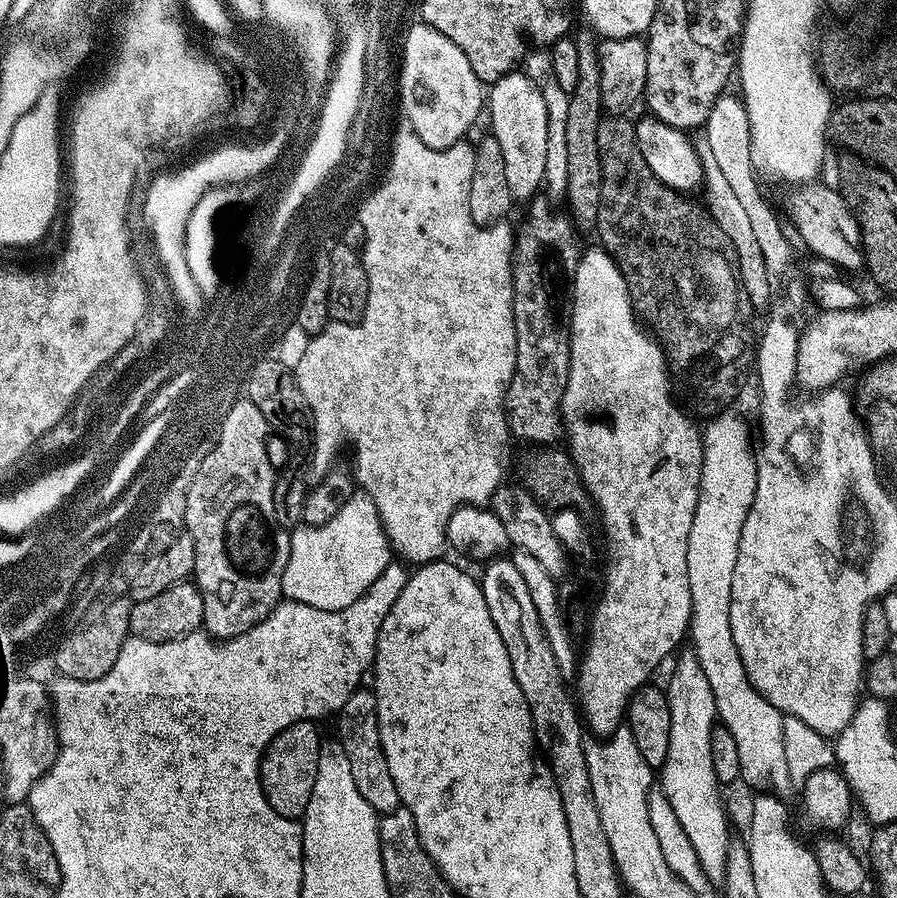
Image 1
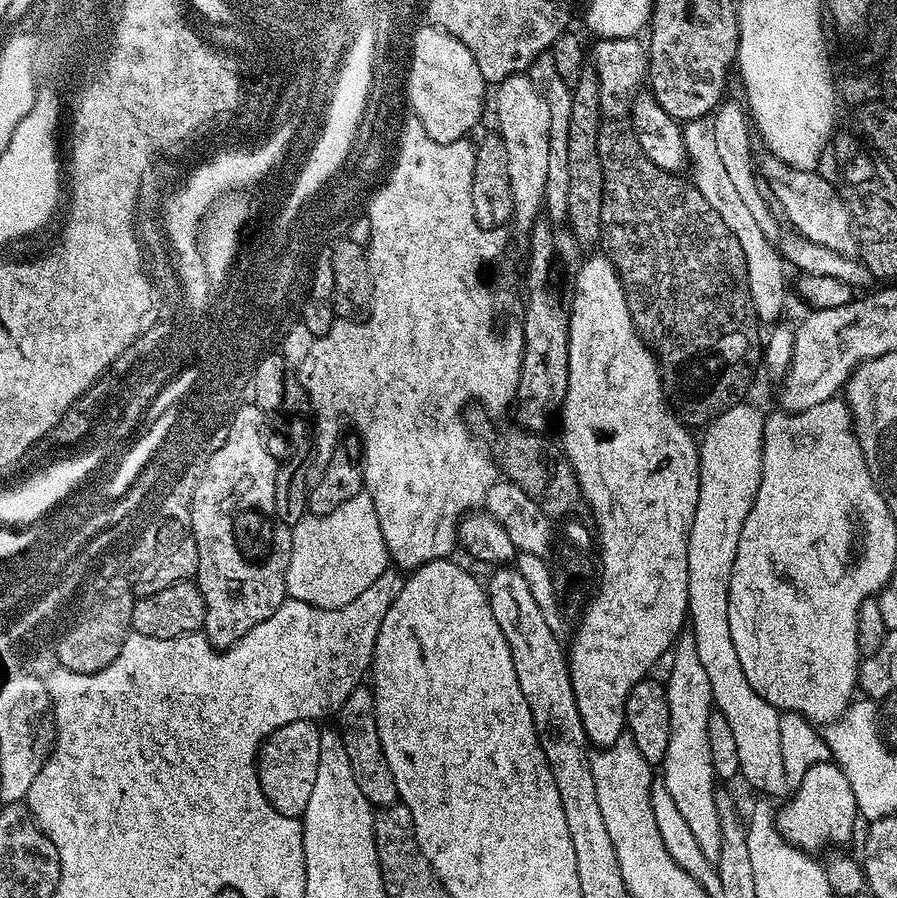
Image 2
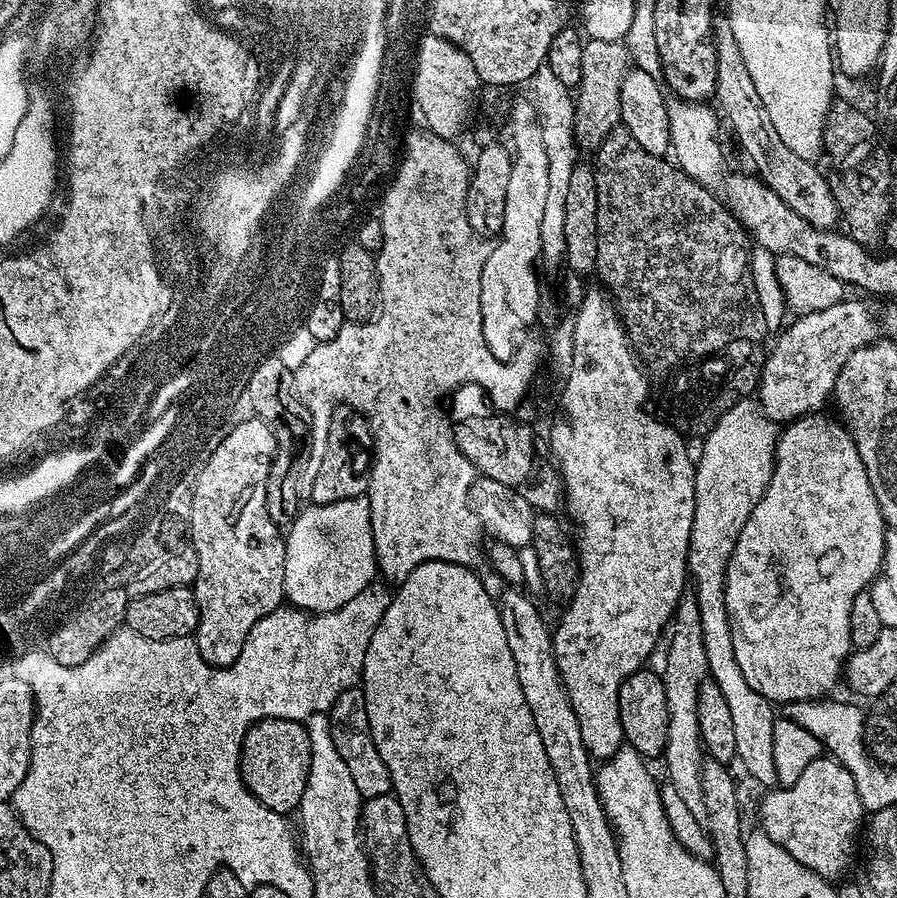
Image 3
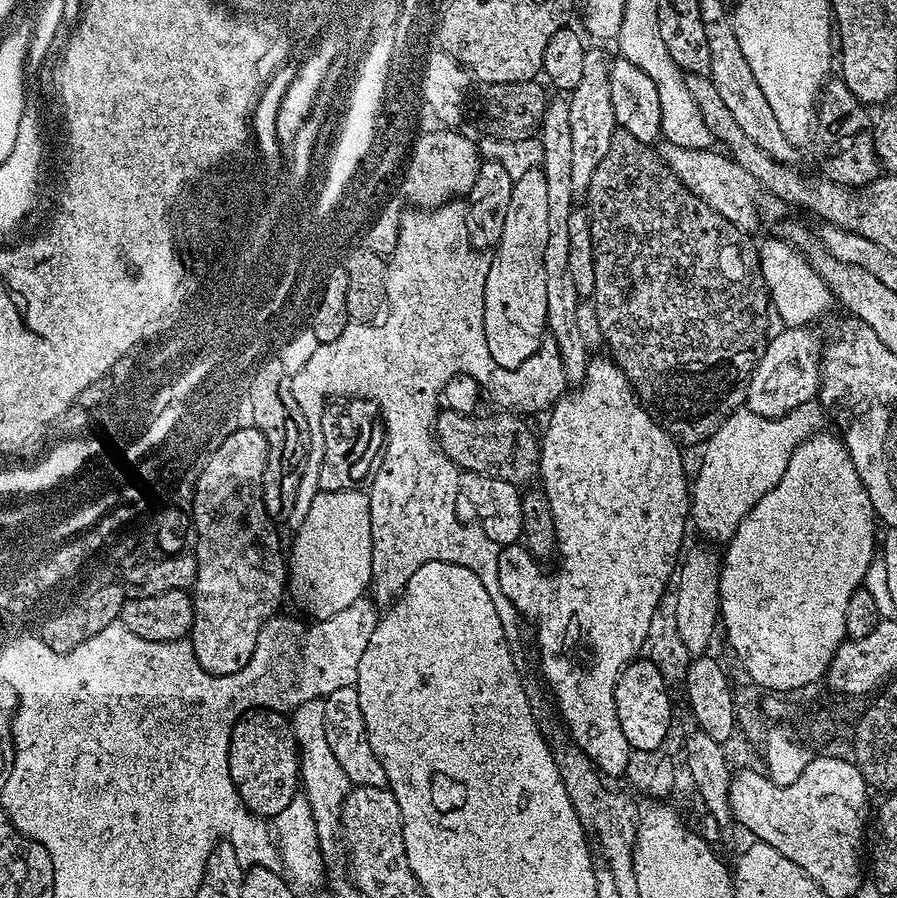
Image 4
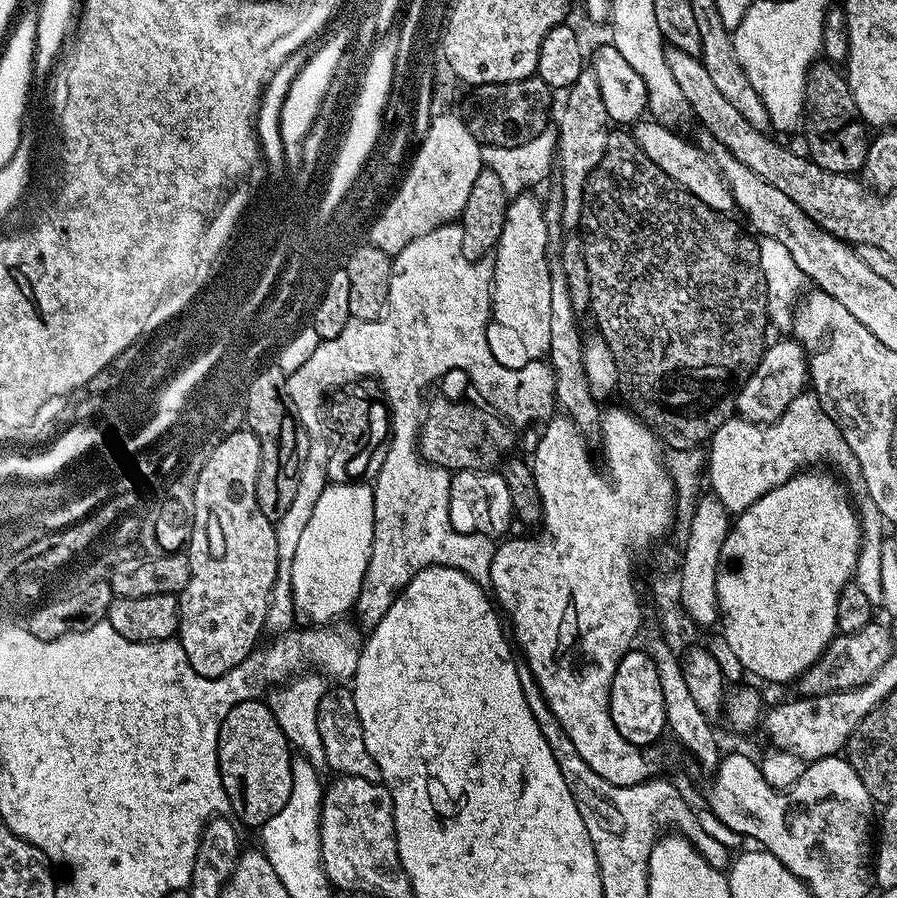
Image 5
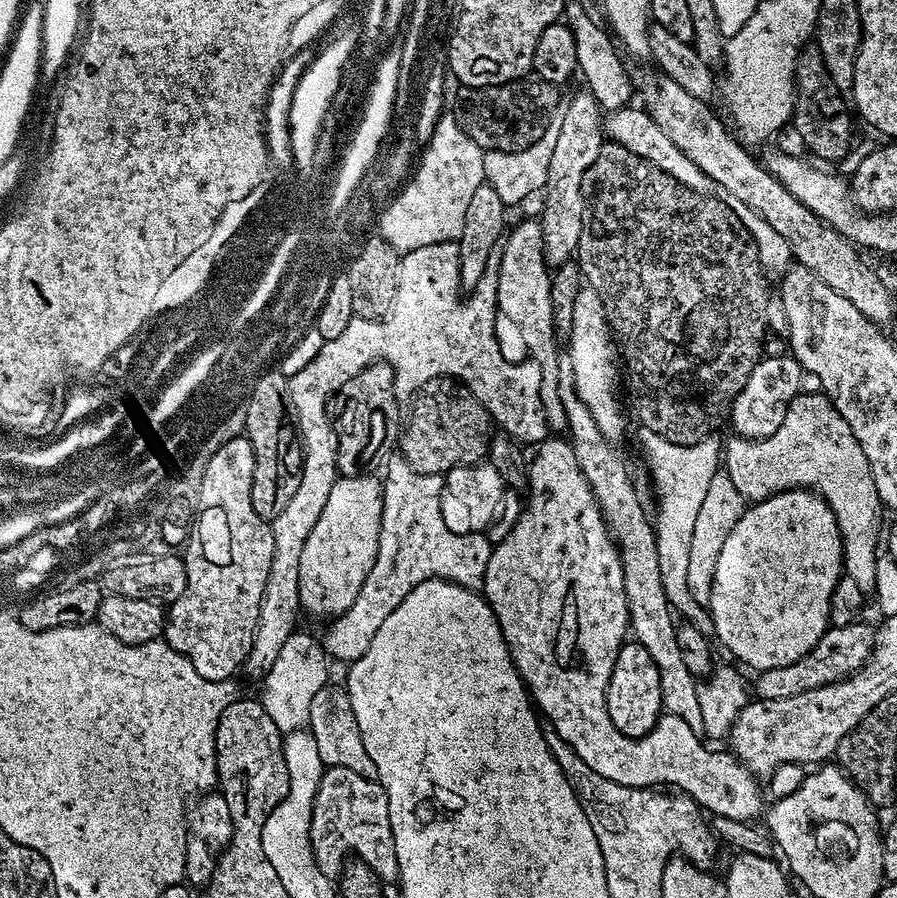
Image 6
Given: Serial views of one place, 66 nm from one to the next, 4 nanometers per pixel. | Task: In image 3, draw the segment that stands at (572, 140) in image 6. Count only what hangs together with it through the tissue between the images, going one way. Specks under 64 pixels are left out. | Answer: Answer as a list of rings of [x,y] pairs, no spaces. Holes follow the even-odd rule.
[[[585,39],[582,50],[582,78],[575,93],[576,142],[588,154],[595,153],[610,130],[621,127],[622,82],[630,70],[627,43]]]

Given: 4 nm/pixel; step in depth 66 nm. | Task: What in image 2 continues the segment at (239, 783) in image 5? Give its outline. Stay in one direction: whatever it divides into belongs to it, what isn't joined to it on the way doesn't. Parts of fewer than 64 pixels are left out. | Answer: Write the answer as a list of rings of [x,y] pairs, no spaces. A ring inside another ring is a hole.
[[[295,720],[278,730],[274,730],[264,739],[260,752],[256,755],[256,773],[262,786],[262,794],[270,802],[270,806],[281,810],[296,810],[303,801],[310,798],[310,790],[314,790],[314,778],[318,774],[318,754],[320,753],[321,729],[311,720]]]

